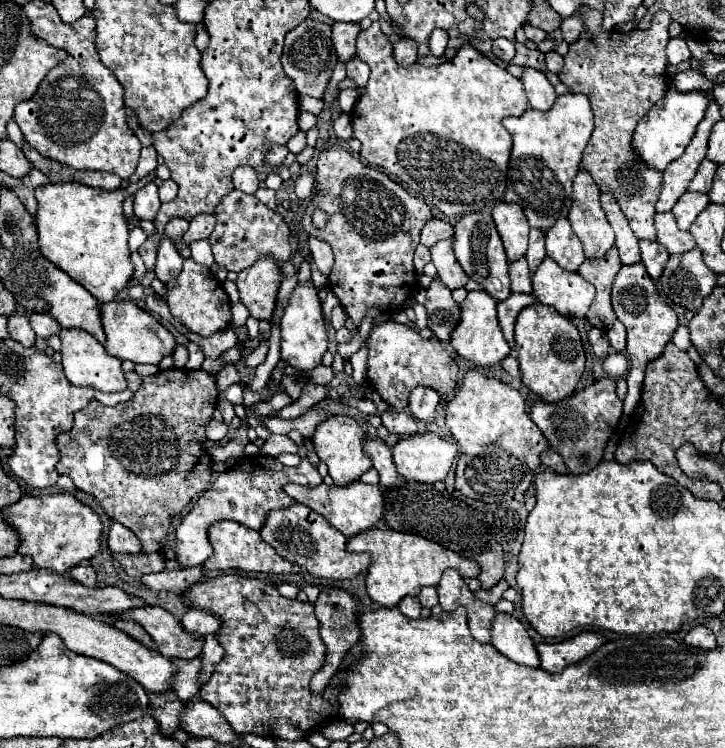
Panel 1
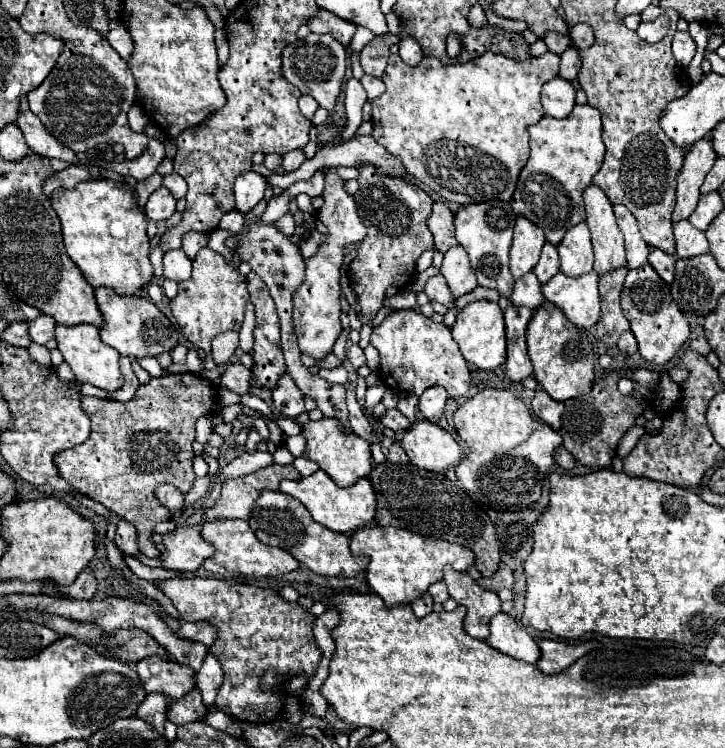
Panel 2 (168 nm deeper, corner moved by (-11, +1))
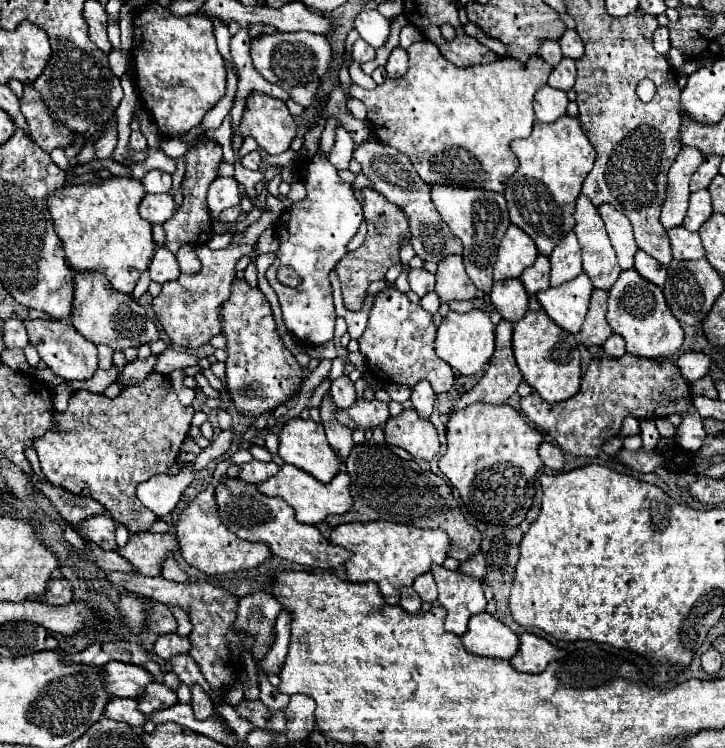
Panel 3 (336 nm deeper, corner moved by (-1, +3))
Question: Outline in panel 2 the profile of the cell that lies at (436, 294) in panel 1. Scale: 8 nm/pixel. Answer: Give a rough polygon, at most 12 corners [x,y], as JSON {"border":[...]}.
{"border":[[441,273],[429,277],[423,291],[429,301],[455,307]]}

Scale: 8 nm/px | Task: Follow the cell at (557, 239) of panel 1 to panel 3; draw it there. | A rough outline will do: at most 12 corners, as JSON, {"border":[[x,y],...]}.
{"border":[[567,233],[551,257],[551,285],[575,279],[581,247]]}

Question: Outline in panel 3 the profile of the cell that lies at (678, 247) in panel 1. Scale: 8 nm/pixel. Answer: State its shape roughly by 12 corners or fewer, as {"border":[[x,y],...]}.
{"border":[[669,229],[675,259],[705,255],[699,233]]}

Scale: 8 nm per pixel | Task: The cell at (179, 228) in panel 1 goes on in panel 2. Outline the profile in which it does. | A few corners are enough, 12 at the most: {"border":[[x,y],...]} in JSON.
{"border":[[193,231],[183,237],[183,251],[195,259],[197,251],[205,247],[209,235]]}

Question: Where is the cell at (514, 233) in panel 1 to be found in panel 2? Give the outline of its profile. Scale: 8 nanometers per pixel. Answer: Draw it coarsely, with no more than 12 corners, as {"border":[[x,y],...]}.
{"border":[[517,217],[511,243],[513,279],[533,271],[545,235]]}

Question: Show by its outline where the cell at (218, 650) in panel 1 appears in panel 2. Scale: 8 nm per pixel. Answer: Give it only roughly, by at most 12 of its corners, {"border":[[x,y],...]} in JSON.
{"border":[[207,655],[197,673],[197,689],[209,709],[215,707],[223,671]]}

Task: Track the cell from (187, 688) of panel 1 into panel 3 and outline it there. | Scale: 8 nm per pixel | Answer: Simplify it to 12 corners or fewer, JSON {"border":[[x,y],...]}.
{"border":[[105,665],[109,695],[139,699],[153,675],[137,665]]}

